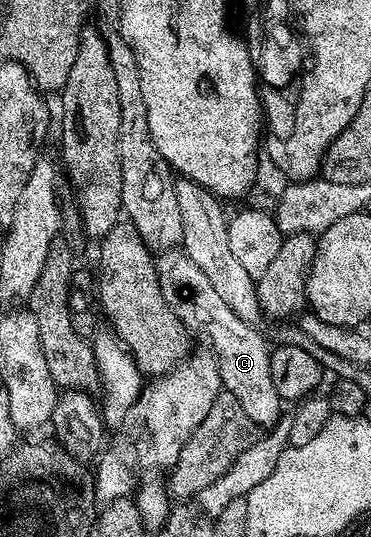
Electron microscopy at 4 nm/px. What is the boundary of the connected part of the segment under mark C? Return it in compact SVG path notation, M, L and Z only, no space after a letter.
M170 253L166 259L157 264L158 285L162 290L164 301L176 313L179 321L187 329L199 327L206 334L210 342L209 350L220 369L222 386L240 405L244 413L252 417L255 428L269 429L283 418L284 401L276 393L276 385L272 385L272 369L270 368L271 348L266 347L266 339L257 330L253 323L246 323L212 289L208 277L198 266L192 265L192 261L185 253Z

